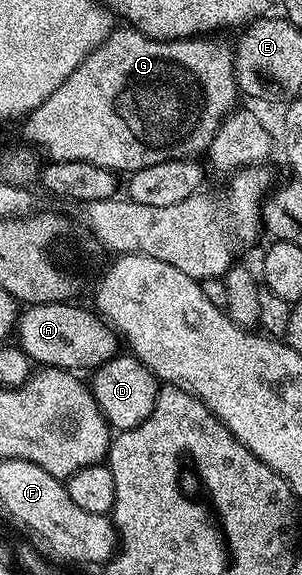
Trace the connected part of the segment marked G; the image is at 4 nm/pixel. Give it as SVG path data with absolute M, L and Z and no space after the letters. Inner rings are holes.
M125 25L122 26L122 31L120 29L114 29L113 32L107 37L107 41L103 41L103 45L99 45L91 54L88 55L83 62L75 69L75 73L71 73L71 77L67 77L67 81L63 81L63 85L59 85L59 89L55 89L55 93L51 93L51 97L47 97L47 101L43 101L39 104L34 111L30 111L28 115L24 116L23 123L25 123L25 128L22 129L21 135L26 144L32 145L34 148L43 150L49 154L48 158L53 161L87 161L91 165L99 165L103 169L114 173L132 173L138 171L139 169L147 169L147 165L155 165L156 163L162 163L163 161L175 161L176 159L191 159L200 156L200 151L205 151L208 149L212 143L218 138L221 124L226 115L230 114L234 110L235 104L233 102L239 99L239 88L237 85L237 80L233 77L233 47L230 44L225 44L223 40L217 39L221 37L194 37L192 39L152 39L147 37L141 31L135 31L132 27Z

